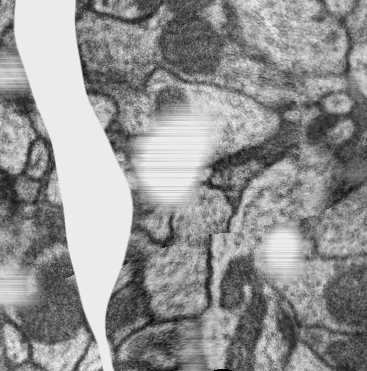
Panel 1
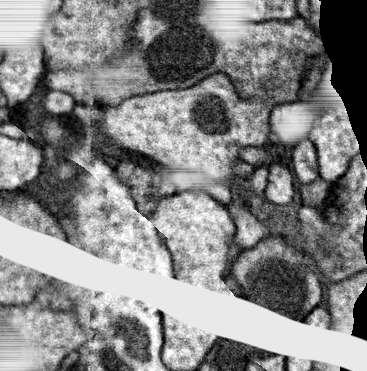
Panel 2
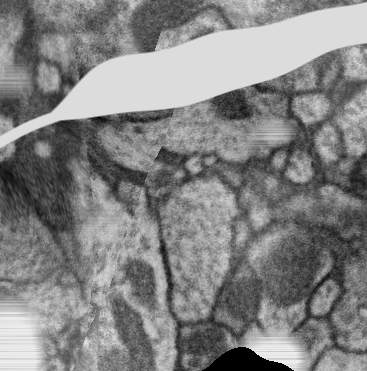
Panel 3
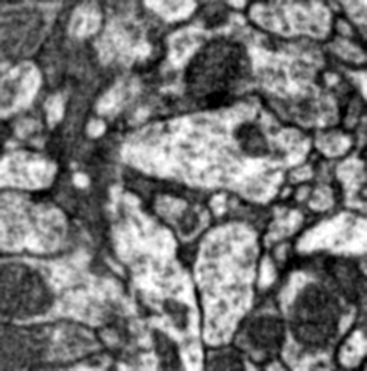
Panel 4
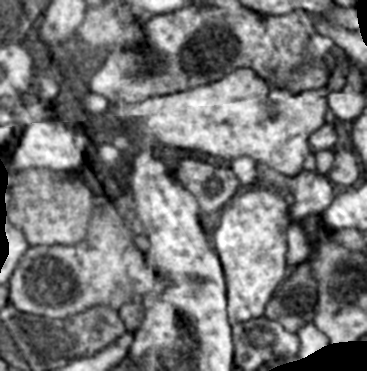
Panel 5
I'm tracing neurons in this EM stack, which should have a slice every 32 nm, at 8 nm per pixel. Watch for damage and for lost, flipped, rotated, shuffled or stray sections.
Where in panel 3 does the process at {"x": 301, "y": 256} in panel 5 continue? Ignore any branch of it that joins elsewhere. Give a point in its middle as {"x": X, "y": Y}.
{"x": 242, "y": 236}

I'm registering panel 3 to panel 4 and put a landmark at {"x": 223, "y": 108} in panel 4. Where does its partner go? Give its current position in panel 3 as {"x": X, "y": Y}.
{"x": 180, "y": 25}

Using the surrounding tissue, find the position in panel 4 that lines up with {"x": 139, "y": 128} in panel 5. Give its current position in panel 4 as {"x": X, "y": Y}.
{"x": 110, "y": 157}

